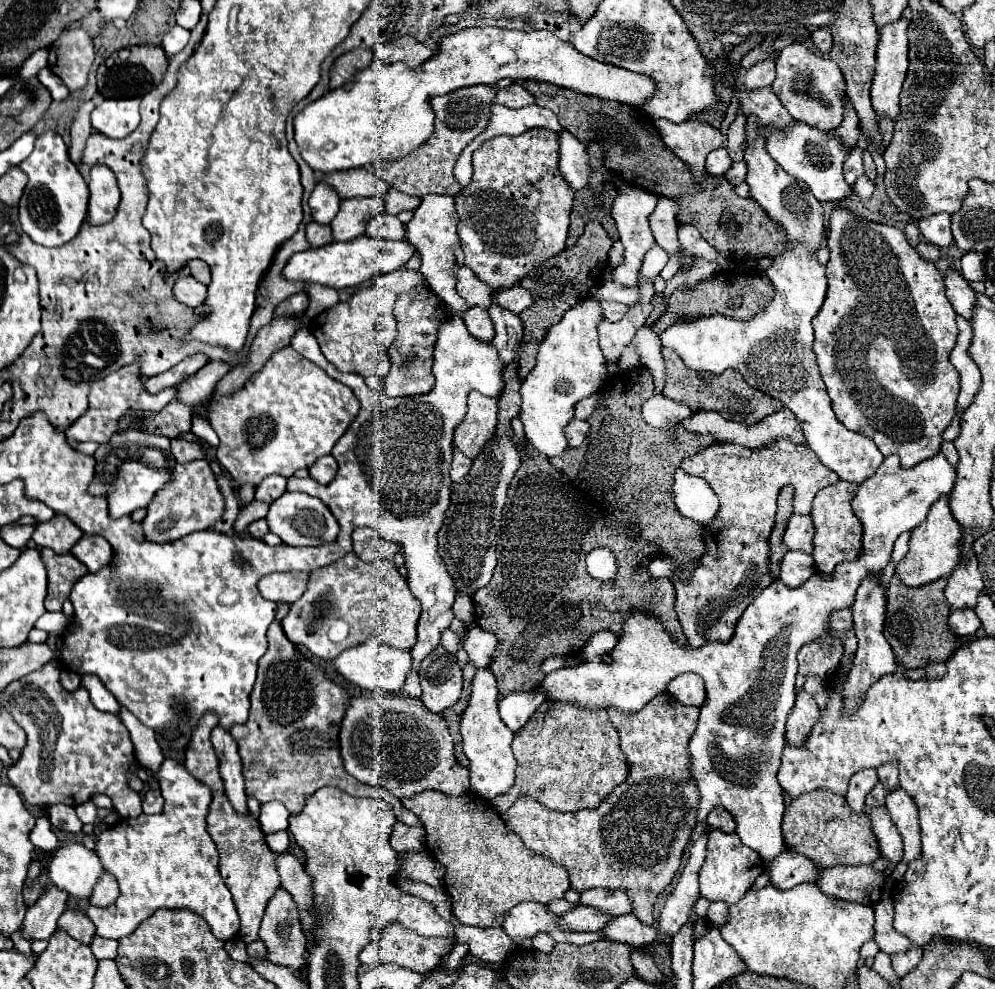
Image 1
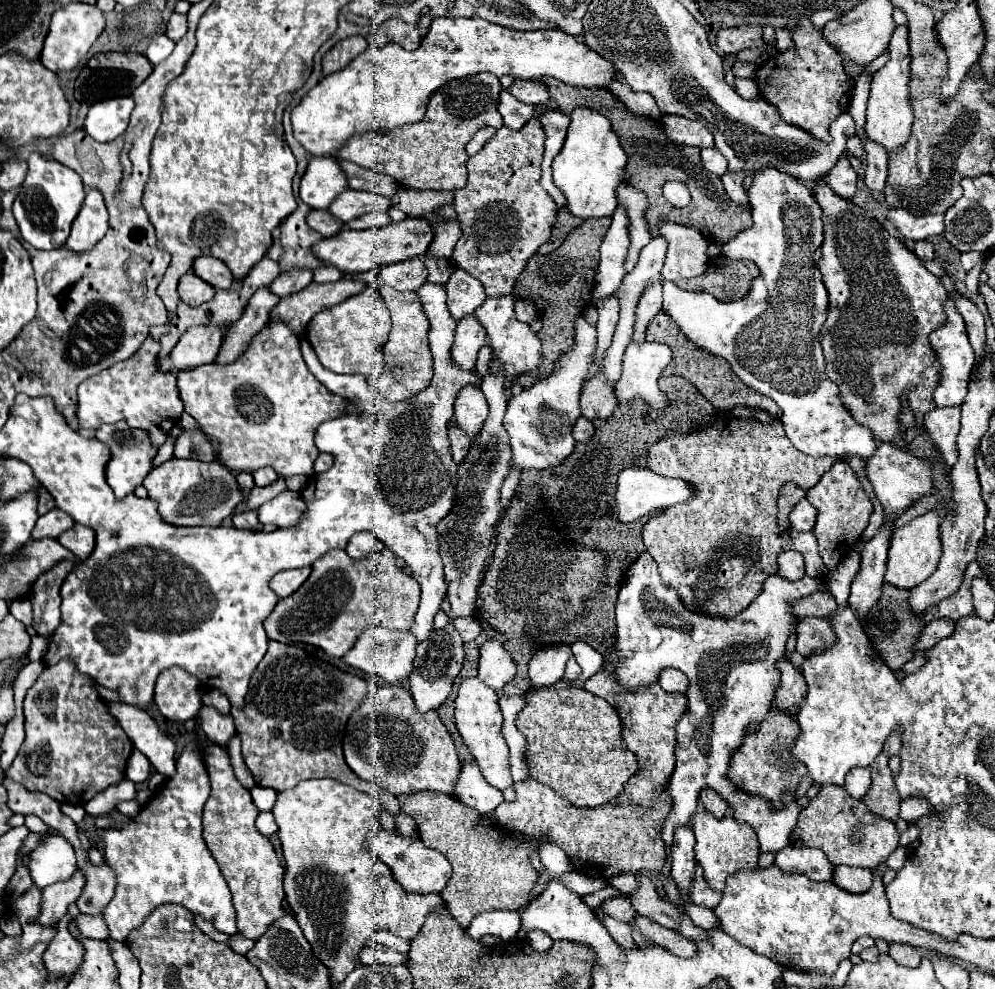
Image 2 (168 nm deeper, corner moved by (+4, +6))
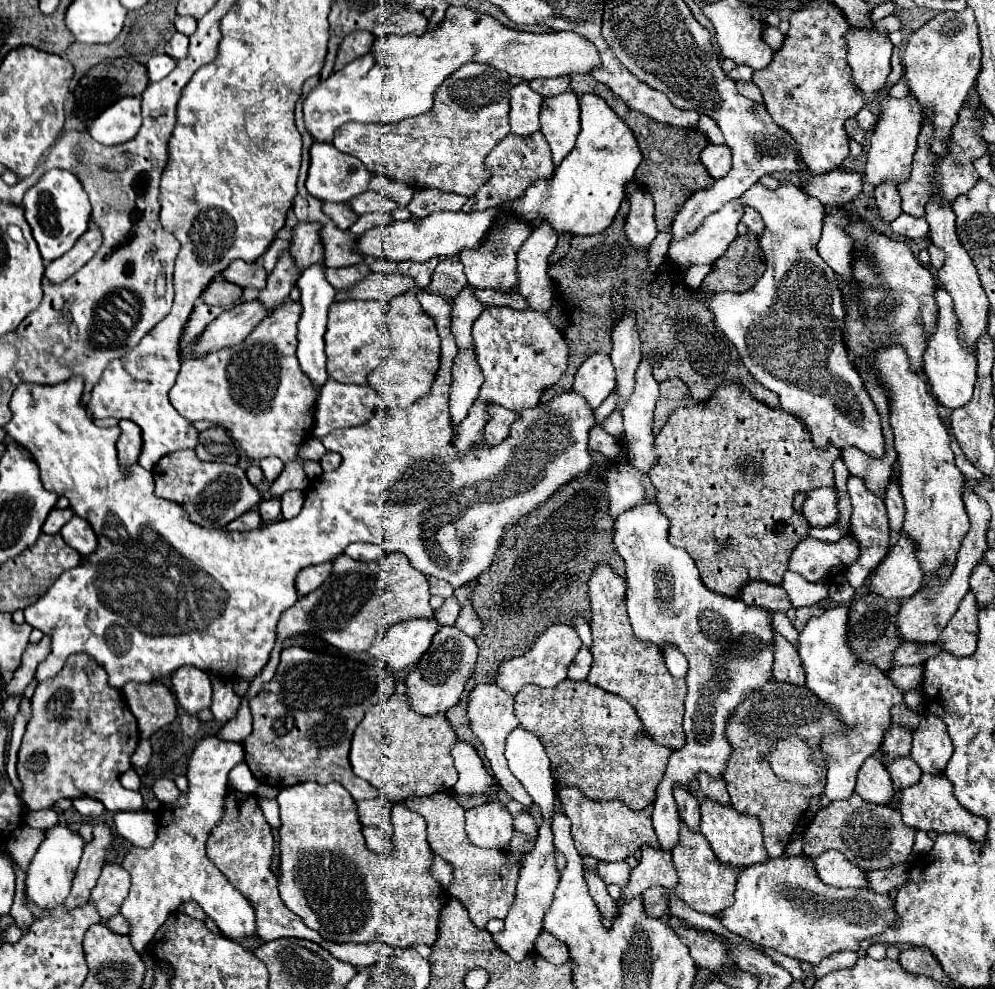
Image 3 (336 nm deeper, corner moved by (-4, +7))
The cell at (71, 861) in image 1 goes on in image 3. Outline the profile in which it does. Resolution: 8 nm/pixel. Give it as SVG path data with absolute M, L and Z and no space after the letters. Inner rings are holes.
M55 826L45 832L45 840L41 842L37 854L33 856L29 870L27 870L27 880L25 880L27 896L37 906L55 908L65 902L69 888L71 888L71 880L75 878L75 870L77 870L81 854L83 854L83 846L85 846L83 838L65 826Z

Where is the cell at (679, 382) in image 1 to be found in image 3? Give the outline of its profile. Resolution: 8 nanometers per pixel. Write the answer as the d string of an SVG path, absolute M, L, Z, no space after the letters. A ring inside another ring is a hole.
M623 202L623 208L619 208L619 216L615 216L615 224L607 228L605 232L599 232L595 236L573 236L571 248L557 264L549 266L549 278L553 282L555 294L561 302L561 308L567 316L567 328L563 328L563 338L569 346L569 364L565 374L559 378L557 384L551 388L545 388L541 394L541 402L551 400L559 392L571 390L573 376L577 368L595 352L611 352L611 324L607 322L609 314L609 302L611 292L619 286L625 294L625 310L633 310L637 314L637 328L643 342L641 352L647 352L647 348L671 348L671 356L667 360L661 360L655 364L655 378L659 382L669 378L681 378L689 394L695 402L707 402L715 388L719 388L725 382L743 386L755 400L767 404L769 408L781 408L779 398L753 380L753 376L747 372L743 362L739 360L739 354L735 346L715 330L711 312L707 312L703 304L703 296L711 294L709 290L687 290L681 274L679 264L661 264L655 272L647 268L647 252L639 252L631 248L623 236L623 224L625 216L629 212L629 202ZM651 280L659 280L663 284L659 296L649 296L647 284Z

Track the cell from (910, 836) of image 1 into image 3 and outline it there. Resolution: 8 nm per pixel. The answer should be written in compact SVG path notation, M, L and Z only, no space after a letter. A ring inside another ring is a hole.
M923 716L919 730L913 732L911 758L924 773L940 774L949 762L953 744L945 732L945 724L935 716Z

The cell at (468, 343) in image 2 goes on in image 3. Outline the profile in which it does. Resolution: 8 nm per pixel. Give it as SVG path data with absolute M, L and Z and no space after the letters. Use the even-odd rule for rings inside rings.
M467 348L465 352L459 350L459 354L453 360L453 384L451 384L451 418L453 426L459 424L469 408L473 406L479 388L483 384L483 374L479 372L479 364L475 362L475 350Z

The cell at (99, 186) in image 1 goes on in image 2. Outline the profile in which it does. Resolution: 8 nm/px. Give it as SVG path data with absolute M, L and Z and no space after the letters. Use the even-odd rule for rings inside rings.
M95 189L89 191L77 219L73 221L73 229L71 229L71 235L65 243L65 247L75 253L93 249L109 229L107 217L109 215L107 215L107 209L103 203L103 195Z

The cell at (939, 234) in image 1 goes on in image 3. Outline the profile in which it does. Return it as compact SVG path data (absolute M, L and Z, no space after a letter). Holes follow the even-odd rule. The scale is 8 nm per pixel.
M901 212L893 222L891 228L895 234L907 236L907 238L925 238L929 234L929 224L925 218L915 218L905 212Z

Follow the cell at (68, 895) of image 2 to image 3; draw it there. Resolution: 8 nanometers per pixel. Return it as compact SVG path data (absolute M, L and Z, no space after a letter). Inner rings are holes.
M99 822L93 828L93 842L85 844L85 854L83 854L81 864L77 868L77 874L73 878L71 892L63 904L67 910L73 910L77 906L87 904L89 892L101 874L101 866L105 864L105 854L111 848L111 840L113 840L111 828L103 822Z

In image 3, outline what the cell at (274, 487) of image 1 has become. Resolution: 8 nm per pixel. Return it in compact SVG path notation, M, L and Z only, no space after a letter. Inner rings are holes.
M269 456L269 458L263 458L261 462L259 462L259 466L261 466L261 470L263 470L263 474L265 474L265 478L267 480L277 480L277 476L281 474L281 470L283 470L283 462L279 460L279 458L273 458L273 456Z

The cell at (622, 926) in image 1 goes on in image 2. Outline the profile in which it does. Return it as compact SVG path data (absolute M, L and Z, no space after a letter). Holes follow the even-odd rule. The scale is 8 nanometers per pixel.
M637 915L635 921L633 921L633 925L643 933L645 939L653 941L655 945L661 945L663 949L671 951L673 955L679 955L679 957L693 957L693 955L697 953L695 941L685 939L683 935L679 935L679 933L675 933L675 931L671 931L671 929L665 929L665 927L653 923L653 921L647 919L647 917Z

